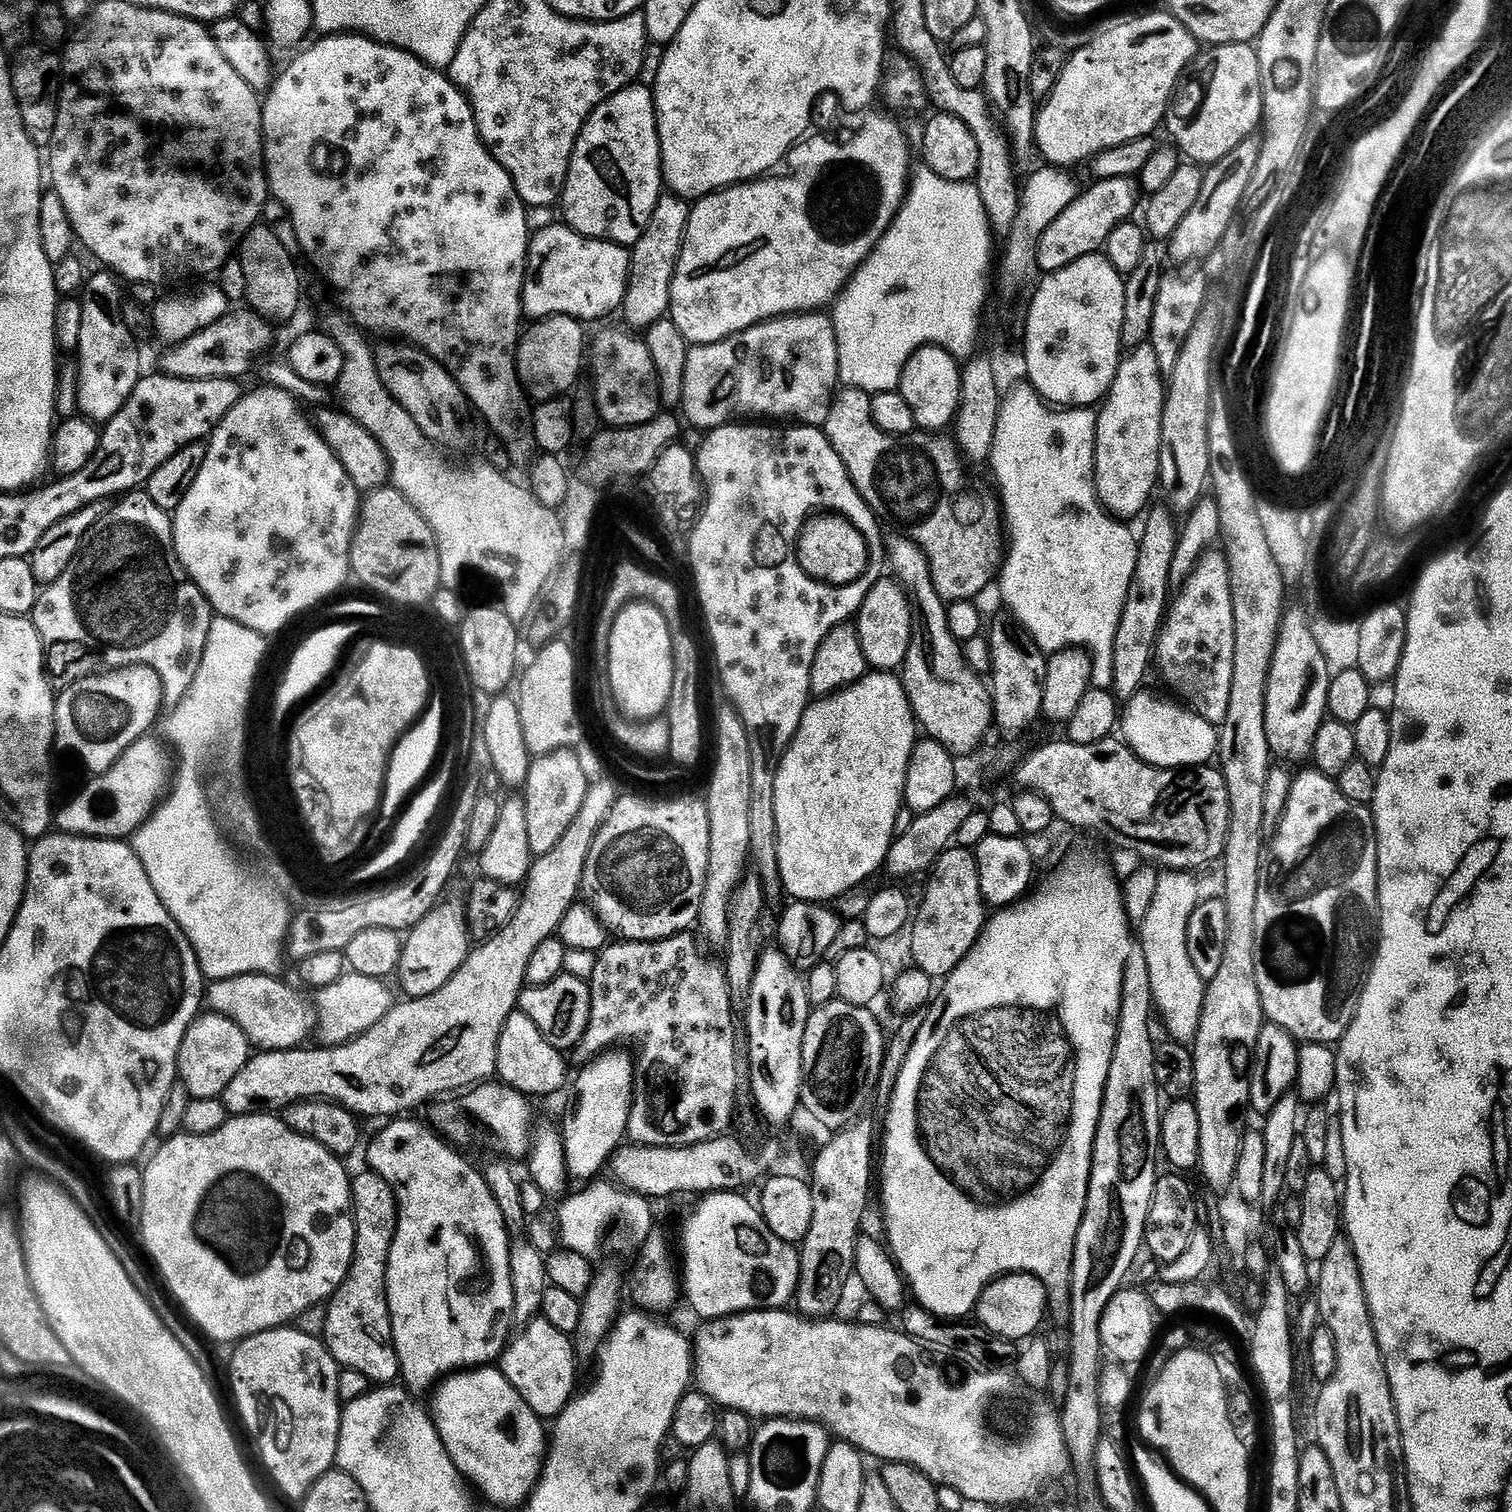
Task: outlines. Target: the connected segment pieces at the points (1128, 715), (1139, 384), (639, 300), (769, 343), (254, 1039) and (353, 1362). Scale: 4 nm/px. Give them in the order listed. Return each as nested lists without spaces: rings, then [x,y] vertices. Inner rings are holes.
[[[1137,692],[1125,705],[1120,734],[1127,746],[1139,759],[1158,769],[1175,770],[1174,768],[1188,766],[1200,768],[1207,765],[1219,749],[1217,727],[1206,722],[1185,705],[1174,706],[1166,700],[1154,698],[1147,692]]]
[[[1152,343],[1131,349],[1121,359],[1112,388],[1096,418],[1096,496],[1117,518],[1143,513],[1149,507],[1152,491],[1157,491],[1165,399],[1166,380]]]
[[[661,195],[654,214],[638,242],[630,248],[630,271],[628,289],[624,295],[622,313],[628,319],[627,327],[632,330],[647,330],[657,320],[669,315],[672,303],[672,279],[676,273],[676,263],[684,235],[688,229],[689,201],[675,195]]]
[[[789,314],[755,324],[745,332],[728,336],[717,344],[689,347],[684,379],[682,412],[696,428],[711,430],[741,418],[797,416],[804,426],[823,426],[838,388],[838,346],[831,319],[824,314]]]
[[[256,974],[256,975],[250,975],[250,976],[235,976],[234,978],[230,978],[229,980],[214,980],[211,981],[211,983],[209,983],[207,986],[208,988],[208,1004],[211,1009],[211,1011],[213,1013],[219,1014],[221,1016],[229,1016],[231,1018],[231,1020],[236,1021],[236,1025],[244,1032],[247,1034],[249,1041],[251,1041],[251,1043],[253,1045],[257,1044],[257,1049],[266,1051],[266,1052],[282,1052],[285,1050],[291,1050],[297,1046],[303,1045],[305,1043],[304,1040],[307,1038],[308,1035],[311,1034],[312,1032],[312,1028],[313,1028],[313,1032],[314,1029],[317,1027],[318,1024],[318,1016],[317,1013],[315,1011],[313,1011],[313,1009],[311,1008],[308,1009],[308,1004],[306,1001],[303,1000],[302,997],[299,996],[298,993],[295,992],[294,989],[292,988],[287,988],[286,985],[284,984],[279,984],[278,981],[276,980],[272,980],[272,979],[276,979],[276,978],[269,978],[267,975],[264,974]]]
[[[345,1284],[327,1301],[322,1339],[341,1369],[357,1372],[368,1380],[388,1386],[401,1375],[400,1359],[392,1341],[388,1293],[380,1296],[380,1284]]]

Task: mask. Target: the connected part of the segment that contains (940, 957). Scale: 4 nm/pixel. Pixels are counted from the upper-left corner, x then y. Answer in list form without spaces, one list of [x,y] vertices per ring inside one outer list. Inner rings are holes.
[[[949,846],[935,860],[930,875],[932,877],[920,900],[920,909],[917,912],[915,909],[910,924],[913,936],[910,960],[927,976],[947,978],[979,940],[986,923],[986,905],[980,889],[976,857],[969,849]]]

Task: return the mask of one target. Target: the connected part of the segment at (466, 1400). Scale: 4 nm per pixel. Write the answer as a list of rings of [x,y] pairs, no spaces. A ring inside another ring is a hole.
[[[477,1366],[471,1370],[460,1370],[455,1374],[449,1375],[443,1381],[444,1384],[436,1392],[436,1412],[434,1411],[434,1423],[436,1431],[440,1433],[440,1440],[446,1446],[446,1450],[450,1454],[450,1458],[454,1462],[457,1472],[465,1481],[473,1480],[480,1487],[480,1492],[492,1504],[497,1504],[500,1508],[512,1508],[515,1504],[523,1505],[531,1496],[533,1488],[536,1487],[536,1481],[540,1479],[540,1474],[544,1466],[544,1458],[546,1455],[546,1428],[542,1425],[541,1417],[534,1414],[534,1410],[530,1410],[530,1406],[526,1406],[526,1402],[518,1394],[507,1379],[503,1372],[496,1366]]]

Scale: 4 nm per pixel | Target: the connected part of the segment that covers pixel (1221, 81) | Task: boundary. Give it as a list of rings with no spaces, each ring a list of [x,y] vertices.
[[[1217,44],[1197,55],[1186,80],[1189,84],[1173,95],[1166,113],[1166,128],[1168,124],[1169,134],[1176,139],[1175,147],[1189,161],[1215,166],[1226,154],[1237,151],[1256,127],[1261,127],[1264,87],[1258,54],[1252,44]]]

